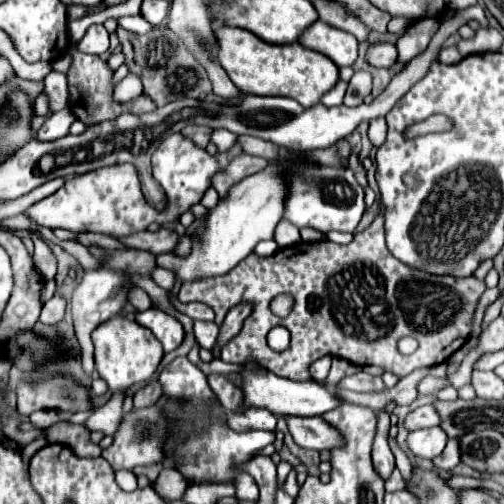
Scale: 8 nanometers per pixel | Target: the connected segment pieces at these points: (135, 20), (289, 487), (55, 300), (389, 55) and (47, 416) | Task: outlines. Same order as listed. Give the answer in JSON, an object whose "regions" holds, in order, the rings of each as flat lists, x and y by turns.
{"regions":[[[135,15,135,17,119,17,117,19,117,25,131,31,131,33,147,33,151,31,153,27,141,17,141,15]],[[293,469,288,474,283,485,283,489,288,495,291,495,291,497,297,497,298,492,300,490,300,486,297,482,297,473]],[[57,291,57,293,45,303,39,321,45,323,45,325,57,325,57,323,61,323,63,317,65,317,65,307,67,307,67,301,65,301,65,297]],[[393,43,369,45,365,61,373,67,391,67,397,61,397,49]],[[37,411,37,413,33,413,29,419,31,419,31,423,33,423,37,429,45,429,45,427,49,427,51,423,63,421,63,419,67,419,67,417,69,417,67,413,57,413,57,411]]]}

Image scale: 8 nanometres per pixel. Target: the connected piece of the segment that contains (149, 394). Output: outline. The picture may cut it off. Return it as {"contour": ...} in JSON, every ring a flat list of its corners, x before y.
{"contour":[[149,381,147,385,143,385,143,387,137,389,137,393,135,393,135,407,153,405,161,395,163,395,161,383,159,381]]}

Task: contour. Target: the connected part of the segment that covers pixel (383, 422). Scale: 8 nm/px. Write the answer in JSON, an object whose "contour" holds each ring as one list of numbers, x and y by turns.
{"contour":[[379,411,377,417,379,417,379,423,377,423,377,435,375,435,375,443,373,443,373,469,375,469,375,473,379,473,379,477,383,477,383,481,387,481,395,469,395,457,387,445,389,413]]}

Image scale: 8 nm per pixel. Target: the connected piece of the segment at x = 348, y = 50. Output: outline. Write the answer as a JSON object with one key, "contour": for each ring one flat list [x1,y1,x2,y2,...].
{"contour":[[319,19,301,33,299,43,303,47,309,47,313,51,327,55,339,67,353,65,353,61,357,59,357,49,359,49,359,41,351,33,325,25]]}

